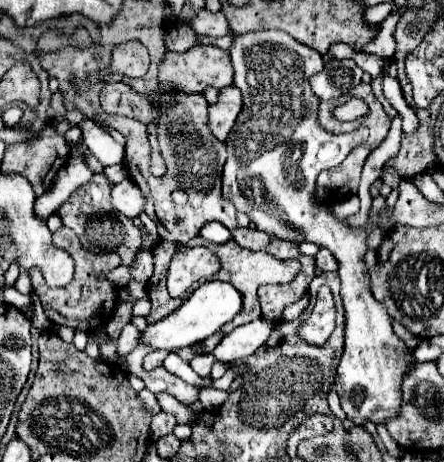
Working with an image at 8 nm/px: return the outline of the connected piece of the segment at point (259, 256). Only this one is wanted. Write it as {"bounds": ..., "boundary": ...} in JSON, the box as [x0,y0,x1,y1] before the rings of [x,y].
{"bounds":[202,237,300,325],"boundary":[[[202,237],[202,247],[210,247],[218,255],[218,259],[222,263],[222,269],[212,279],[228,281],[244,295],[244,309],[242,309],[242,315],[240,315],[240,325],[250,323],[250,321],[260,317],[260,301],[258,301],[258,293],[256,293],[258,285],[262,285],[262,283],[290,283],[300,271],[300,263],[290,261],[290,275],[288,275],[288,265],[284,265],[284,261],[278,261],[278,259],[274,259],[272,255],[268,255],[264,251],[254,253],[254,251],[242,249],[238,243],[216,245],[216,243],[210,243],[208,239]]]}

